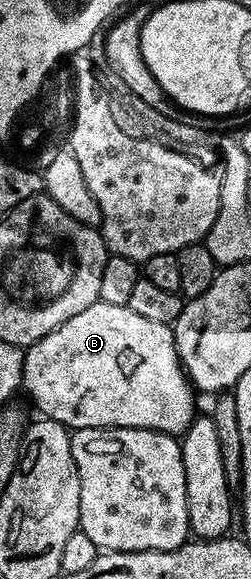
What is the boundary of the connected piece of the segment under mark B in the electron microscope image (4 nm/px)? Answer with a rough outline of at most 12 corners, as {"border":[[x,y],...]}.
{"border":[[101,300],[25,347],[21,389],[71,431],[181,436],[173,329]]}

